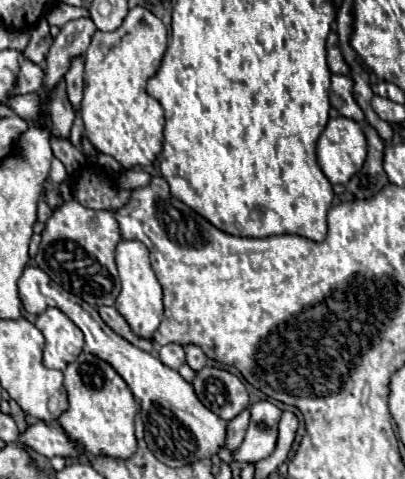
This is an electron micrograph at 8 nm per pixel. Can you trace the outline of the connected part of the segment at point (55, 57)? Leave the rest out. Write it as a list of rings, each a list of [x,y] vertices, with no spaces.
[[[91,18],[71,20],[61,28],[59,36],[53,40],[53,46],[47,54],[47,66],[45,66],[45,84],[51,90],[65,76],[69,60],[73,56],[83,54],[89,48],[93,32],[97,32],[97,28]]]

